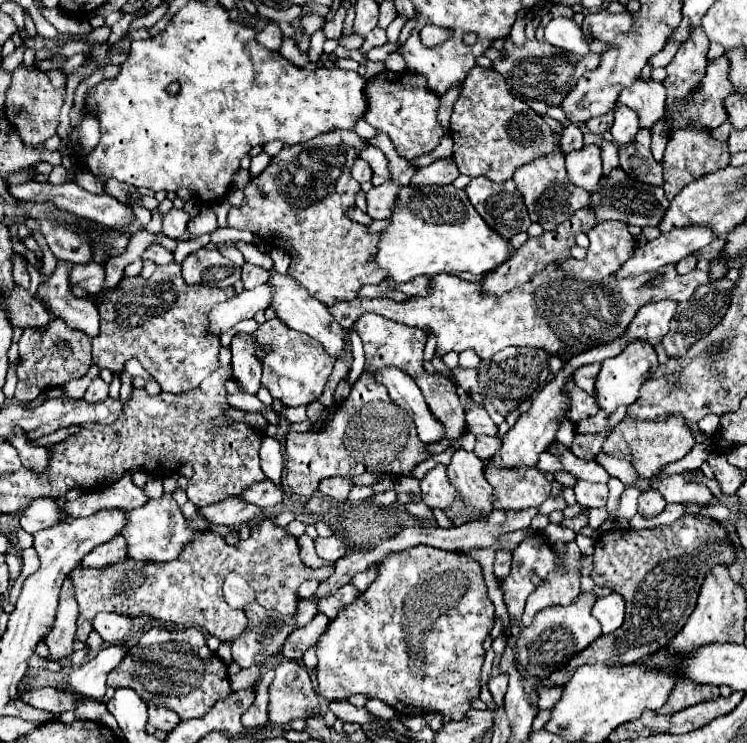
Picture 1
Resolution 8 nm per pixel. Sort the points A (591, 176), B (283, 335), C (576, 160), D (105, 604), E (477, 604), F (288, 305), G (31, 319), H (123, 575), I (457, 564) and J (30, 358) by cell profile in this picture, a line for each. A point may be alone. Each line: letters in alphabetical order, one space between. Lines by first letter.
A C
B
D H
E I
F
G
J

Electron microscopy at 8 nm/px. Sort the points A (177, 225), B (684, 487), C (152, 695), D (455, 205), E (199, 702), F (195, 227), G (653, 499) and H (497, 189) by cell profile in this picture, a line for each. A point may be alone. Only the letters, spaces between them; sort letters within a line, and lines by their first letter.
A
B
C E
D
F
G
H

